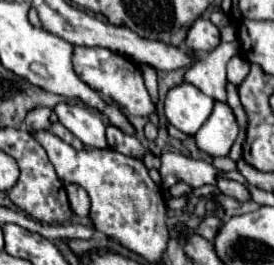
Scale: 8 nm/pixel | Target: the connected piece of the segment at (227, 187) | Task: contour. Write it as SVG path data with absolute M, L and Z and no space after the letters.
M219 179L217 187L219 187L219 191L221 191L221 193L225 193L225 195L229 195L229 197L233 197L233 199L241 201L241 203L243 203L243 201L249 201L249 199L251 199L251 195L249 195L247 187L245 187L243 183L239 183L239 181Z

